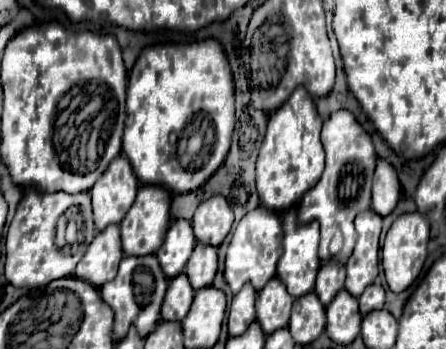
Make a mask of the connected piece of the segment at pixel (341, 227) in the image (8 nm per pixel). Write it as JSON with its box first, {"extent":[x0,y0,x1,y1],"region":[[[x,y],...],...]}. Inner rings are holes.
{"extent":[297,109,375,261],"region":[[[347,109],[335,111],[329,119],[323,123],[321,131],[321,141],[327,153],[327,167],[317,181],[315,187],[311,187],[303,199],[299,201],[297,207],[297,217],[299,221],[311,221],[317,219],[321,223],[321,245],[319,245],[319,259],[327,261],[331,257],[339,261],[347,261],[349,253],[353,251],[357,231],[353,227],[353,219],[361,209],[371,207],[371,179],[373,179],[373,169],[375,169],[375,149],[373,141],[367,135],[367,131],[355,121],[355,117]],[[335,233],[343,235],[343,245],[337,255],[331,255],[329,245]]]}

